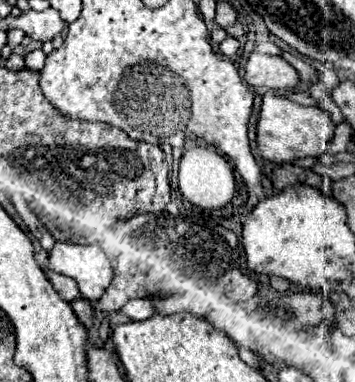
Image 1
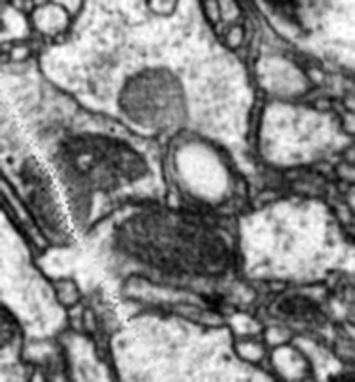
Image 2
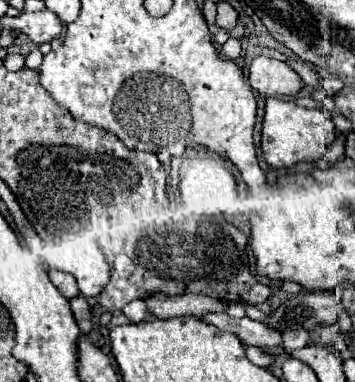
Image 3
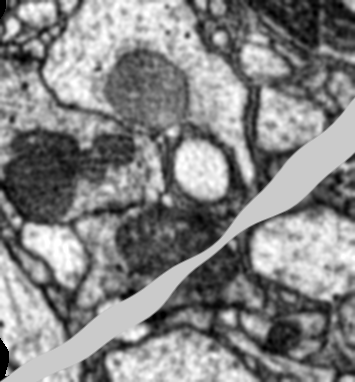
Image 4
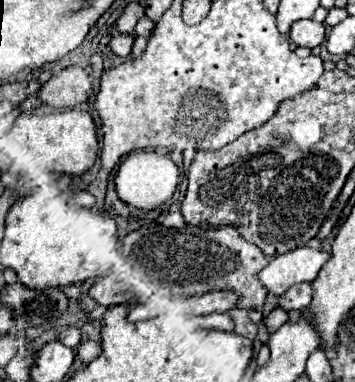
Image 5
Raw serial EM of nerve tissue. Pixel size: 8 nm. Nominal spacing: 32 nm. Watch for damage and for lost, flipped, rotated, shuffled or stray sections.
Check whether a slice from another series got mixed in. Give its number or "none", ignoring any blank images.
none

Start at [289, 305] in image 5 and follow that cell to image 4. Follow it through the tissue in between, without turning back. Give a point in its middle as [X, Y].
[38, 271]

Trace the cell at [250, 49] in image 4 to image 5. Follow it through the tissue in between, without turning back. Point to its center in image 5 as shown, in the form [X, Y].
[71, 87]

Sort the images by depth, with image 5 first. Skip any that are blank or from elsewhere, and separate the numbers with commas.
5, 2, 3, 1, 4

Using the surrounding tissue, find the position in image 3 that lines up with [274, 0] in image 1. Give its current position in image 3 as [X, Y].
[274, 3]

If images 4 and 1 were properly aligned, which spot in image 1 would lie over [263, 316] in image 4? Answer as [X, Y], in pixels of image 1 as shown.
[248, 306]

